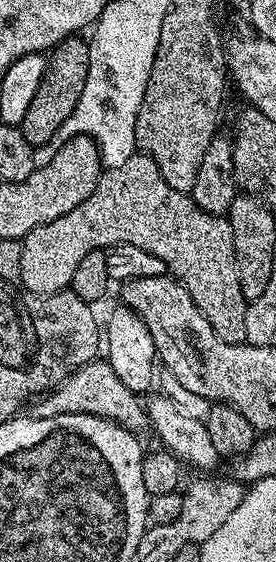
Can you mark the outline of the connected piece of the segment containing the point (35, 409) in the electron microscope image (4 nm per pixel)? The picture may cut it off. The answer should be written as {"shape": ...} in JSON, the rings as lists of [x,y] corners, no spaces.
{"shape":[[[103,356],[76,368],[61,384],[34,399],[29,409],[32,418],[60,418],[74,414],[92,414],[98,418],[108,418],[110,422],[116,422],[136,436],[142,435],[142,430],[146,431],[149,426],[144,399],[136,391],[121,384],[121,376],[113,372],[110,362]]]}

